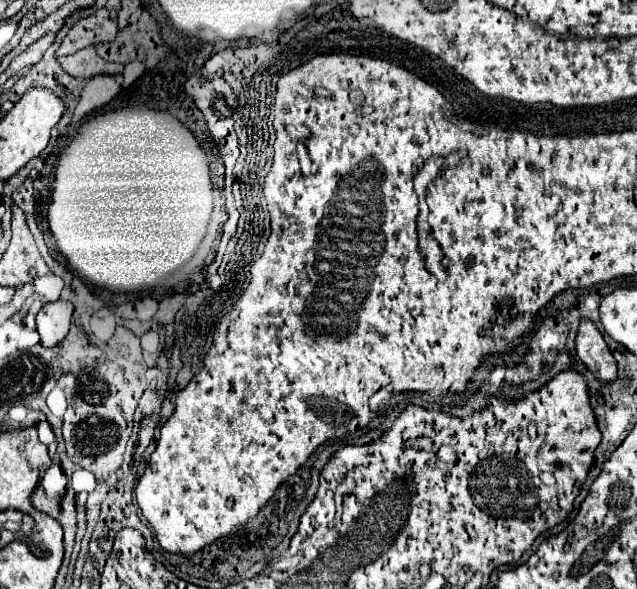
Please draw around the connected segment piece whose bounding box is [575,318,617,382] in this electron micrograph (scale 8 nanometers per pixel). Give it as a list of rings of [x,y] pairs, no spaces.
[[[583,318],[579,322],[575,346],[577,346],[579,360],[585,362],[585,366],[591,372],[595,372],[599,380],[611,382],[617,378],[617,362],[615,362],[609,346],[605,344],[601,332],[597,330],[597,326],[591,320]]]

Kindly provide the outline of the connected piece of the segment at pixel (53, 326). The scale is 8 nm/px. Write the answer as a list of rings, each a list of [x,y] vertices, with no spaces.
[[[65,300],[49,302],[37,314],[37,332],[41,336],[43,348],[57,346],[69,332],[69,322],[73,314],[73,304]]]

